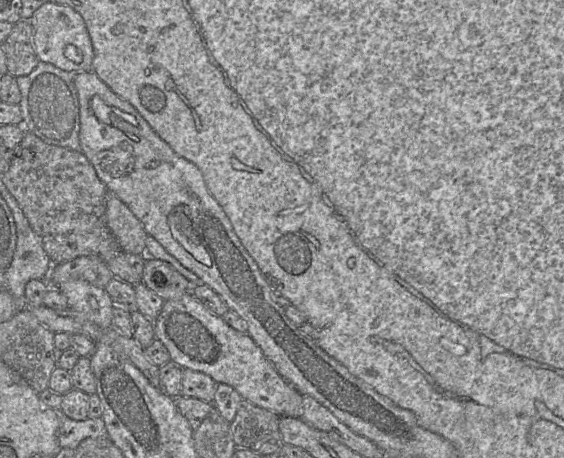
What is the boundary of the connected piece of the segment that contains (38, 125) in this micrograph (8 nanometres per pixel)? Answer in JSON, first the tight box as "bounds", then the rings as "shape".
{"bounds":[16,62,81,151],"shape":[[[39,62],[30,74],[17,77],[16,81],[21,93],[19,107],[25,131],[48,145],[81,151],[80,107],[74,73]]]}

